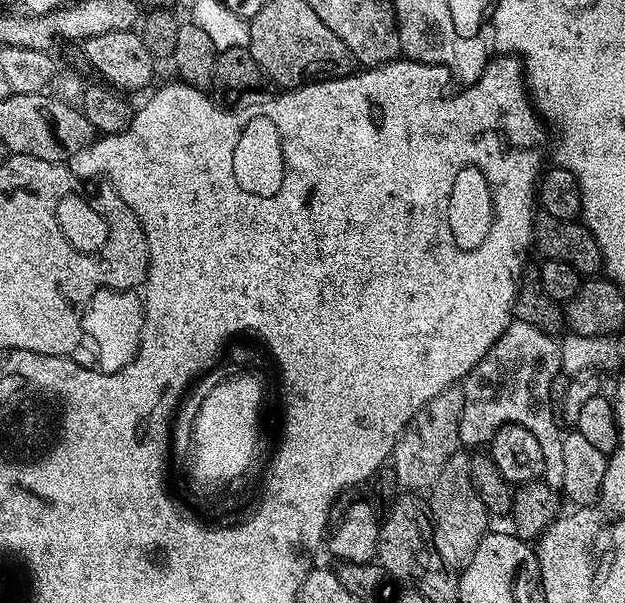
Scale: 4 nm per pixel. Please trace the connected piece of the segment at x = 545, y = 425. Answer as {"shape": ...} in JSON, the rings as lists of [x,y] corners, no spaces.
{"shape":[[[511,321],[505,332],[501,334],[500,340],[477,362],[472,372],[463,379],[464,409],[460,418],[459,443],[463,447],[474,446],[466,448],[482,448],[489,445],[501,427],[510,422],[520,423],[522,427],[528,428],[528,432],[532,432],[540,443],[541,452],[545,458],[545,472],[542,480],[549,487],[559,491],[564,482],[564,434],[563,431],[558,430],[557,417],[551,410],[550,390],[552,380],[559,377],[561,370],[561,343],[553,335],[533,328],[530,324],[524,324],[523,321]]]}

